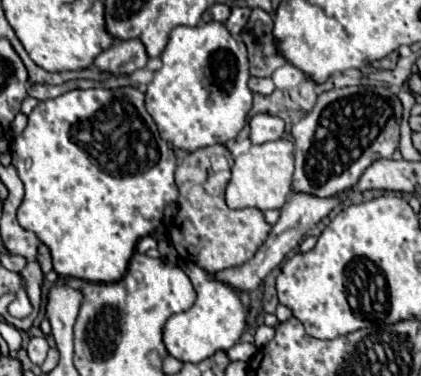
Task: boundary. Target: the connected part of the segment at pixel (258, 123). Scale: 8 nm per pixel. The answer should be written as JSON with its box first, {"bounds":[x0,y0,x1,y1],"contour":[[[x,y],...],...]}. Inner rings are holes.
{"bounds":[250,114,284,144],"contour":[[[256,114],[250,120],[250,140],[252,144],[264,144],[264,142],[272,142],[272,140],[280,140],[284,134],[284,120],[278,116],[270,116],[270,114]]]}

